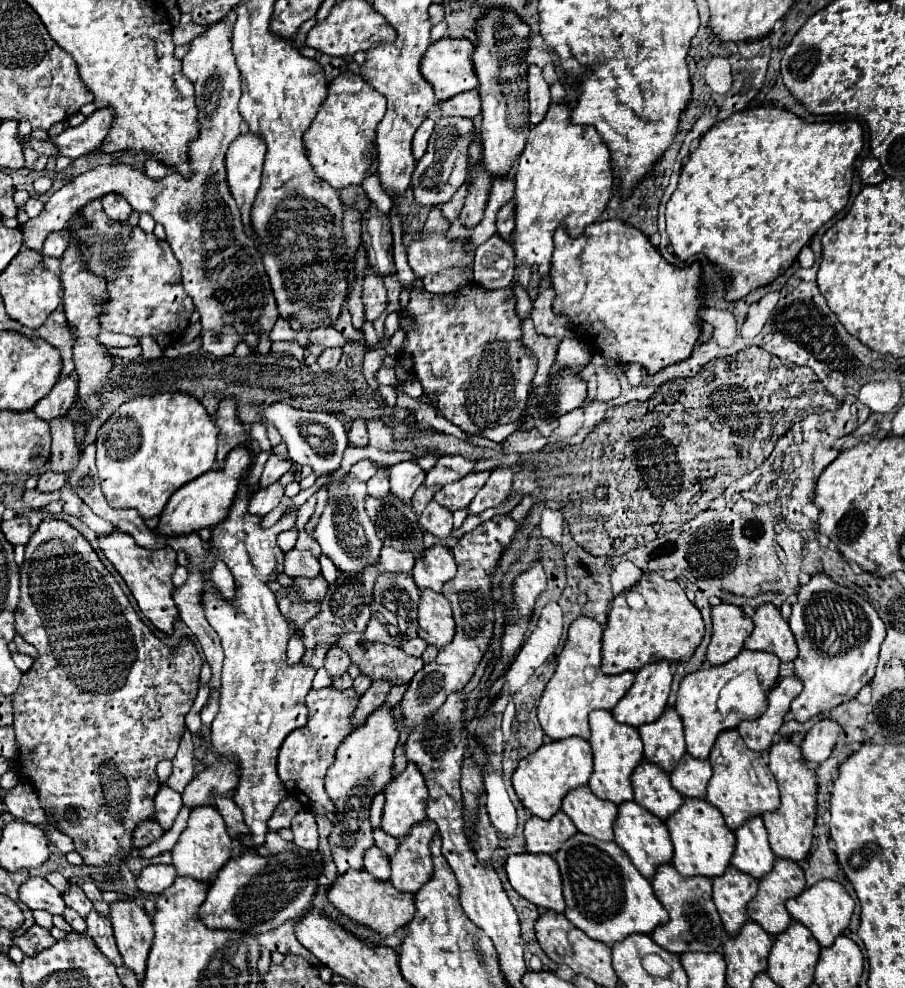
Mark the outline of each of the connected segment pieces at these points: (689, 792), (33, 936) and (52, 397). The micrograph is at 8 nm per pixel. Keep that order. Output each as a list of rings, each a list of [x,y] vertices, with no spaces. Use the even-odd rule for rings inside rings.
[[[683,755],[679,767],[675,767],[669,777],[683,797],[705,799],[705,789],[711,779],[711,763],[709,759],[691,759],[691,755]]]
[[[31,925],[23,935],[13,937],[13,943],[17,947],[21,947],[21,951],[25,955],[37,955],[39,951],[51,947],[55,943],[55,939],[47,929],[39,927],[39,925]]]
[[[61,375],[59,381],[55,383],[55,387],[49,391],[49,395],[45,395],[35,407],[35,415],[49,421],[53,417],[59,417],[63,413],[67,413],[75,401],[75,393],[77,393],[77,379],[75,375]]]

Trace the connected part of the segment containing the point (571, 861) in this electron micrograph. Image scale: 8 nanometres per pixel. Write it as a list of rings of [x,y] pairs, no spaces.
[[[577,833],[563,843],[559,853],[555,853],[555,861],[561,869],[563,879],[563,895],[565,895],[565,917],[581,931],[585,931],[591,939],[603,941],[607,945],[623,941],[631,933],[651,933],[657,925],[667,921],[667,911],[655,899],[651,881],[645,879],[635,865],[631,863],[629,855],[615,843],[615,841],[599,841],[589,835]]]

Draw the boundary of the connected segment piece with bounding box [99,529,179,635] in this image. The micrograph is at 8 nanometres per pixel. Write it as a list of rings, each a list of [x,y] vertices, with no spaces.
[[[113,529],[109,535],[99,535],[99,547],[105,553],[105,557],[111,561],[111,565],[119,571],[127,587],[131,589],[141,613],[161,631],[169,633],[173,631],[173,621],[179,615],[177,607],[173,603],[173,589],[175,585],[171,583],[171,573],[175,569],[175,551],[171,547],[163,549],[145,549],[135,543],[135,539],[119,529]]]

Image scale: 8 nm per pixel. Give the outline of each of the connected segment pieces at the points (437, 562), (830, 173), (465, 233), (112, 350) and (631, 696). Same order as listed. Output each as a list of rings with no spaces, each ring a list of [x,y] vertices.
[[[433,545],[425,549],[423,557],[415,563],[411,575],[421,591],[431,589],[439,593],[443,583],[455,577],[455,559],[447,547]]]
[[[753,107],[733,113],[731,117],[715,123],[699,141],[697,149],[691,153],[691,159],[683,165],[679,185],[671,199],[667,201],[667,233],[669,241],[673,245],[675,255],[681,261],[691,259],[697,253],[703,253],[711,263],[717,263],[721,267],[722,276],[727,276],[725,299],[739,301],[747,293],[751,293],[757,287],[769,285],[779,275],[783,275],[793,261],[797,259],[803,245],[811,241],[811,237],[817,233],[817,229],[827,223],[835,213],[839,213],[847,201],[849,201],[849,189],[851,189],[851,177],[853,177],[853,159],[859,155],[863,147],[863,127],[859,121],[821,121],[821,123],[807,123],[795,113],[779,107]]]
[[[457,219],[457,221],[453,221],[453,223],[451,223],[451,226],[449,227],[449,231],[447,231],[447,237],[458,239],[459,243],[470,236],[471,230],[465,229],[465,227],[461,227],[459,219]]]
[[[139,345],[132,347],[109,347],[109,354],[121,359],[135,359],[141,356],[141,347]]]
[[[655,661],[641,667],[635,673],[633,687],[611,711],[613,717],[619,723],[627,723],[633,727],[659,719],[667,705],[671,679],[673,677],[667,661]]]

